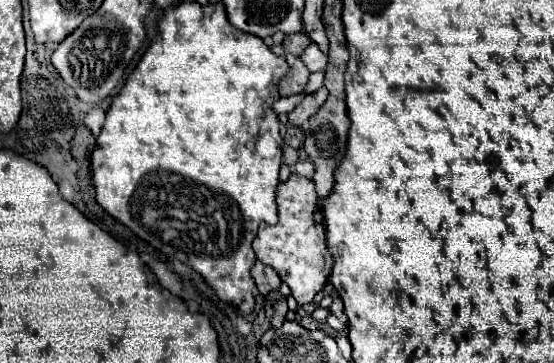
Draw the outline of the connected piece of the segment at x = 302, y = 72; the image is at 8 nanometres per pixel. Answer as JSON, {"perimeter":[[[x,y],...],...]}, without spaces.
{"perimeter":[[[286,55],[286,63],[290,65],[290,71],[288,71],[286,79],[290,79],[290,81],[296,85],[292,93],[298,93],[298,91],[302,91],[302,87],[306,85],[306,81],[308,81],[308,75],[310,75],[310,73],[304,69],[302,61],[300,61],[298,57],[294,57],[294,55]]]}

